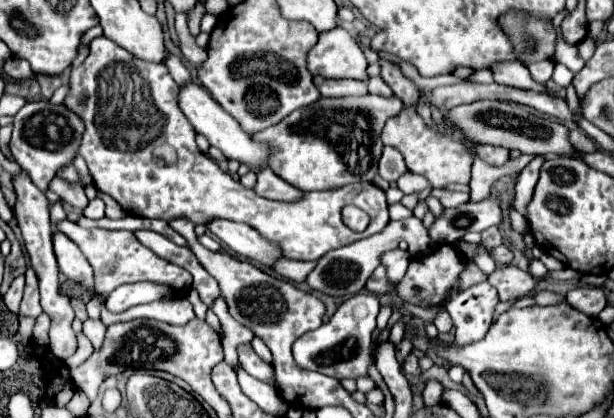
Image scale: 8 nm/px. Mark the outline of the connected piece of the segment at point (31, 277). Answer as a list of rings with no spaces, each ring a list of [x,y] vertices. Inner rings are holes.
[[[30,268],[26,272],[26,288],[24,288],[24,296],[22,296],[22,302],[20,302],[20,314],[32,316],[32,318],[42,314],[42,308],[40,308],[40,302],[38,302],[36,274]]]

